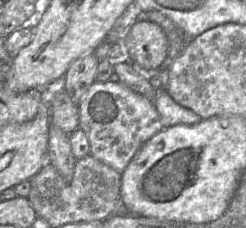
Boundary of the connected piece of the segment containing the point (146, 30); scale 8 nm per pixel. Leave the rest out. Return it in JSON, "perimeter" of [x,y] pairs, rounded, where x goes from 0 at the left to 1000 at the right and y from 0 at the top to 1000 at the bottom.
{"perimeter":[[[565,92],[516,136],[496,197],[524,272],[557,303],[659,298],[683,228],[683,171],[630,96]]]}

